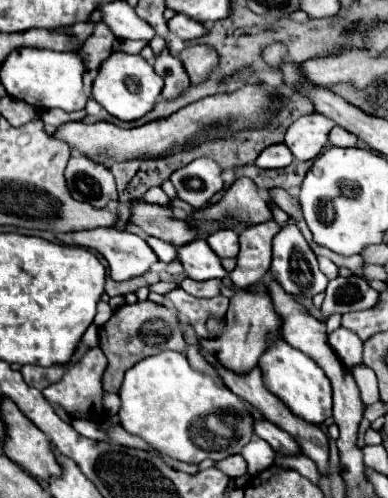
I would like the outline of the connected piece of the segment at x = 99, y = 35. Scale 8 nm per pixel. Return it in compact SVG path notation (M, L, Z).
M98 22L94 26L94 34L84 42L84 46L78 54L84 54L90 70L98 70L102 66L102 62L108 58L108 54L112 54L114 40L116 40L116 36L112 34L112 30L104 22Z

